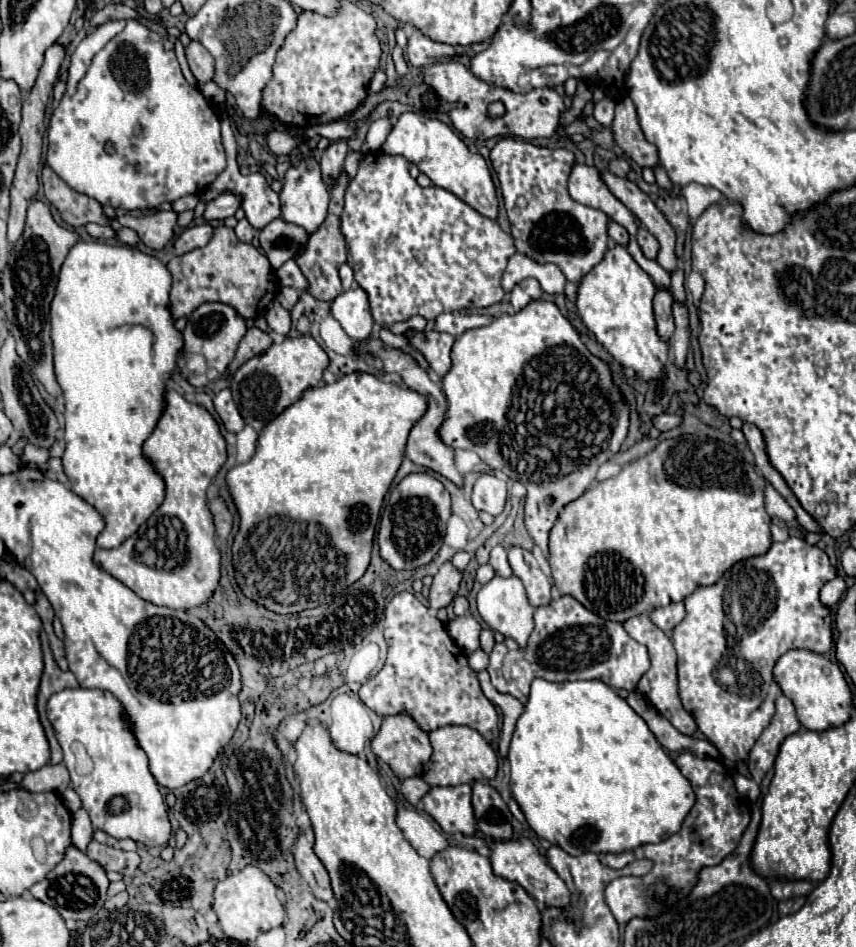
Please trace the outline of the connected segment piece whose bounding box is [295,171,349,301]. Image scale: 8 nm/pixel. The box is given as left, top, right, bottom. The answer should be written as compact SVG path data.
M343 171L339 175L337 183L331 187L331 203L329 203L329 213L327 213L325 221L319 225L317 231L311 233L307 249L295 259L299 269L303 271L305 279L309 281L309 293L319 301L331 301L343 293L341 279L339 279L339 267L347 259L347 247L345 247L345 239L339 231L339 215L343 213L343 195L345 195L347 185L349 185L349 175Z

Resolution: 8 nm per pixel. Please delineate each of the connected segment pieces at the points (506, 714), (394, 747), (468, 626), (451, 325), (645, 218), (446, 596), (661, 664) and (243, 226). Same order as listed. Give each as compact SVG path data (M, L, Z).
M479 671L477 677L479 677L479 683L481 683L481 689L483 689L485 697L491 699L495 705L499 705L499 709L501 709L501 713L503 713L498 753L506 757L511 742L511 735L513 735L513 729L515 729L515 723L517 723L519 715L523 713L523 705L521 705L513 695L499 693L499 691L489 683L487 671Z
M397 713L397 715L387 715L383 717L381 729L377 735L371 739L371 749L373 753L383 759L399 779L407 779L413 775L419 775L423 771L425 761L431 757L431 745L427 733L417 725L417 721L407 715L407 713Z
M461 615L461 617L449 619L447 631L449 631L449 637L453 639L453 643L465 655L471 655L473 651L479 649L479 631L481 631L481 625L479 625L479 621L473 615Z
M441 313L435 319L435 329L445 331L453 337L459 337L467 329L477 329L489 325L493 321L491 315L461 315L461 313Z
M603 171L603 181L607 183L607 187L611 187L611 193L619 201L623 201L631 209L631 213L657 237L657 241L661 245L659 253L657 253L657 261L667 273L673 273L679 267L679 261L675 255L675 229L665 219L665 215L657 209L657 205L651 201L651 197L645 195L629 179L619 179L617 175Z
M451 561L443 563L429 587L429 607L433 611L447 607L453 601L453 597L457 595L459 583L461 583L461 571L455 569Z
M641 613L641 615L635 615L635 617L627 619L627 621L623 623L623 627L625 627L625 631L627 631L637 643L643 643L643 645L647 647L649 657L651 657L651 667L649 667L649 671L639 679L639 683L637 683L635 689L641 691L641 693L647 697L647 701L649 701L677 731L681 731L681 733L685 733L685 735L693 735L693 733L697 731L695 719L691 719L691 715L683 709L681 699L679 699L679 693L677 693L677 669L675 669L677 655L675 655L675 649L673 649L671 639L669 639L659 627L655 627L655 625L651 623L651 619L649 619L647 613Z
M241 219L241 221L237 223L235 231L237 231L237 237L243 239L245 243L251 243L251 239L253 239L253 235L255 235L255 229L251 227L251 223L249 223L247 219Z

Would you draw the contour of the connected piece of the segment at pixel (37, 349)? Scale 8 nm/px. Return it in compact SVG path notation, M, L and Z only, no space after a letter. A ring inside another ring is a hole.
M31 201L27 207L27 223L21 239L11 249L11 263L3 271L3 293L5 293L5 315L11 323L11 335L17 341L19 357L31 367L35 377L53 395L61 397L61 387L53 373L53 345L51 345L51 323L49 307L55 295L55 283L59 277L59 267L67 257L67 251L79 241L75 231L63 229L55 223L49 207L41 201Z

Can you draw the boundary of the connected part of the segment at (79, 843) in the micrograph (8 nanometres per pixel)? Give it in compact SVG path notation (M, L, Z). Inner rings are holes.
M79 809L73 813L73 827L71 827L71 835L73 835L73 845L81 851L81 853L87 853L87 845L91 843L91 821L89 821L89 815L87 811Z

